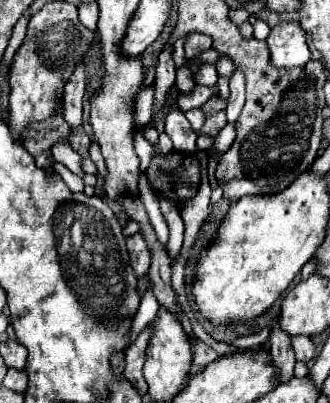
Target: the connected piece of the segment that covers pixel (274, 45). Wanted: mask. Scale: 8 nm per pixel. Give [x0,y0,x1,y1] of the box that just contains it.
[268,23,312,69]

